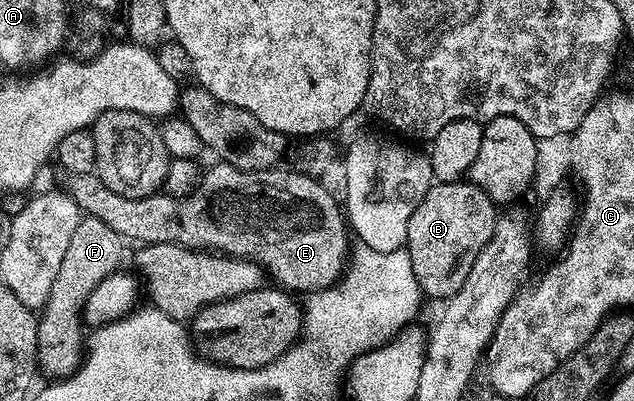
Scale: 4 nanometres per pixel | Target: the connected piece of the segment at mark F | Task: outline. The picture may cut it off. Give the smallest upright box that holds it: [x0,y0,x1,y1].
[37,215,124,377]

